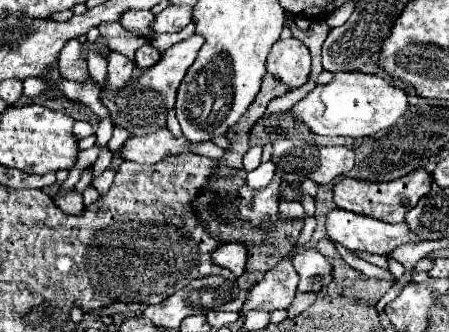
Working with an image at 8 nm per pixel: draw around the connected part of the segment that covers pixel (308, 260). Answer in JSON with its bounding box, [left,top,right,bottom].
[294,249,332,293]

